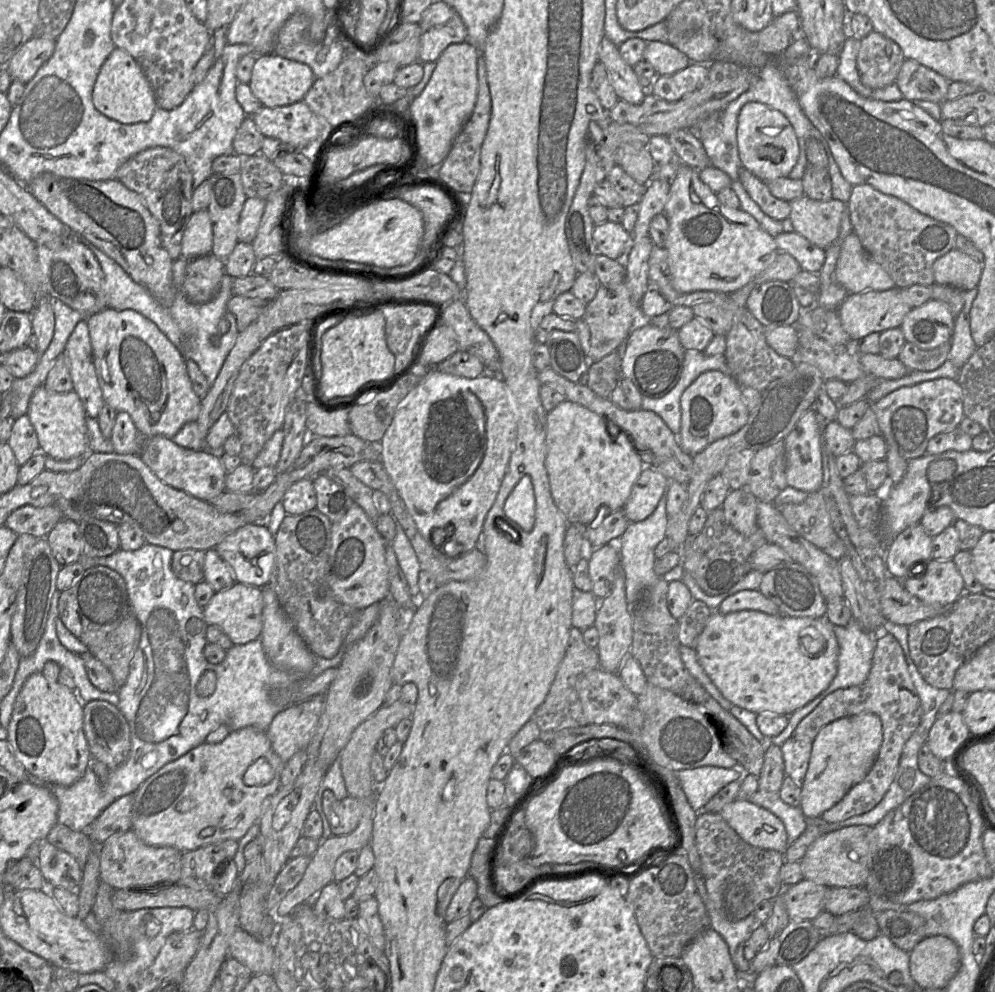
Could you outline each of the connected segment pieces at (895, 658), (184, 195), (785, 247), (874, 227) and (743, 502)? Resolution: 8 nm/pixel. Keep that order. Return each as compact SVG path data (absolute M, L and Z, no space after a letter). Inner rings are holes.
M886 632L876 637L867 679L860 685L838 689L826 696L800 721L792 737L812 743L827 724L862 712L876 714L881 720L883 734L879 753L866 777L853 786L836 805L822 814L822 819L828 823L842 822L867 813L882 800L896 775L903 747L920 723L921 702L911 681L903 649L897 639Z
M148 148L128 159L117 170L116 179L143 198L147 208L159 222L162 247L173 261L180 259L184 231L194 213L193 175L184 157L170 148Z
M782 232L775 237L775 242L779 251L794 257L803 271L819 274L825 263L825 250L812 244L796 232Z
M868 184L853 186L847 205L852 232L858 236L869 256L889 274L897 288L934 284L933 263L955 248L958 233L954 227L934 220Z
M746 488L730 490L722 509L730 525L743 535L751 535L757 529L758 499Z

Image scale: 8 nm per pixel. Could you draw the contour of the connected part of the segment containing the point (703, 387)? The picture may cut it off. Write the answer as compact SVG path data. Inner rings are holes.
M720 371L702 373L682 394L679 445L695 456L714 441L738 432L748 421L748 410L742 396L743 387L731 376Z

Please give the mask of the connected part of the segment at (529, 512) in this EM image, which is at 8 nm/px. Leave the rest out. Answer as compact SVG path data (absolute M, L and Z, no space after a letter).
M528 476L514 487L504 504L504 513L524 531L531 531L535 523L535 497Z

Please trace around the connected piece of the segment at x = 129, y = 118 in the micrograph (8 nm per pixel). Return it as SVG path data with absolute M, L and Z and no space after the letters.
M115 47L96 78L92 102L104 116L122 124L149 121L158 107L152 87L137 61L124 49Z

